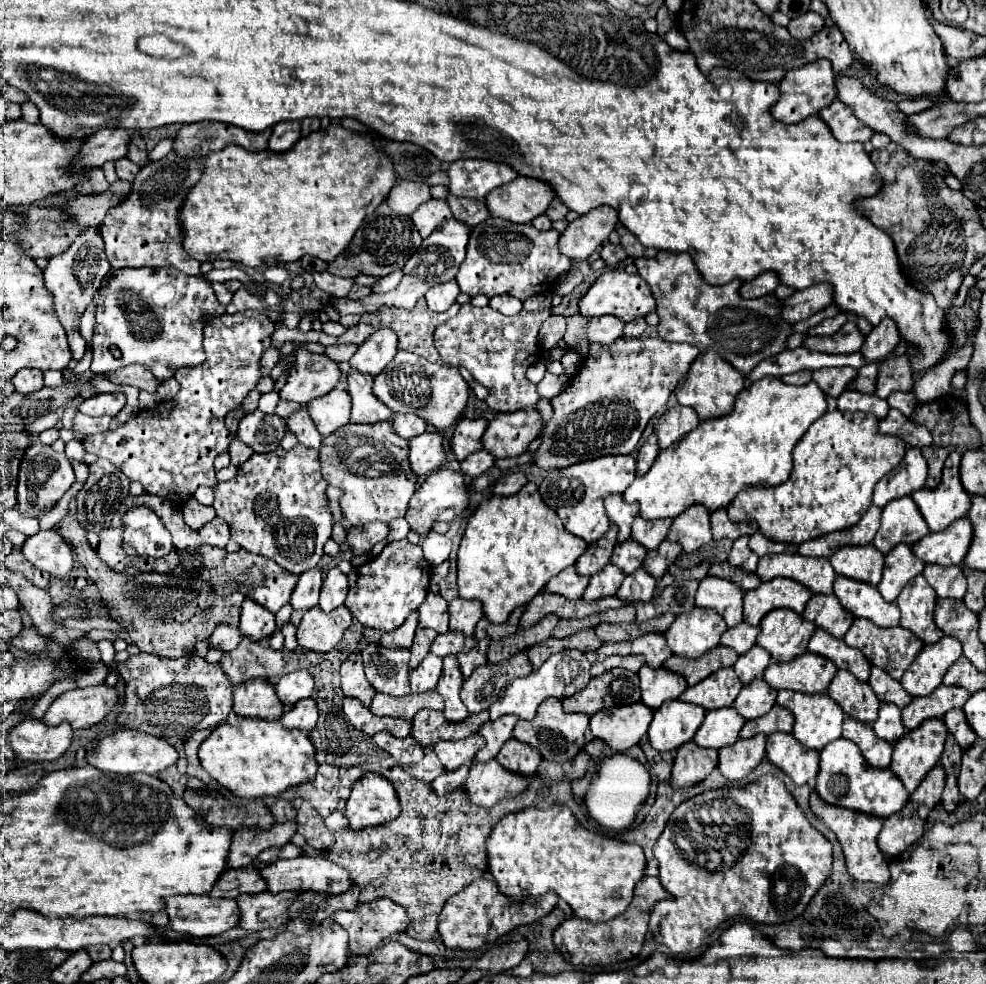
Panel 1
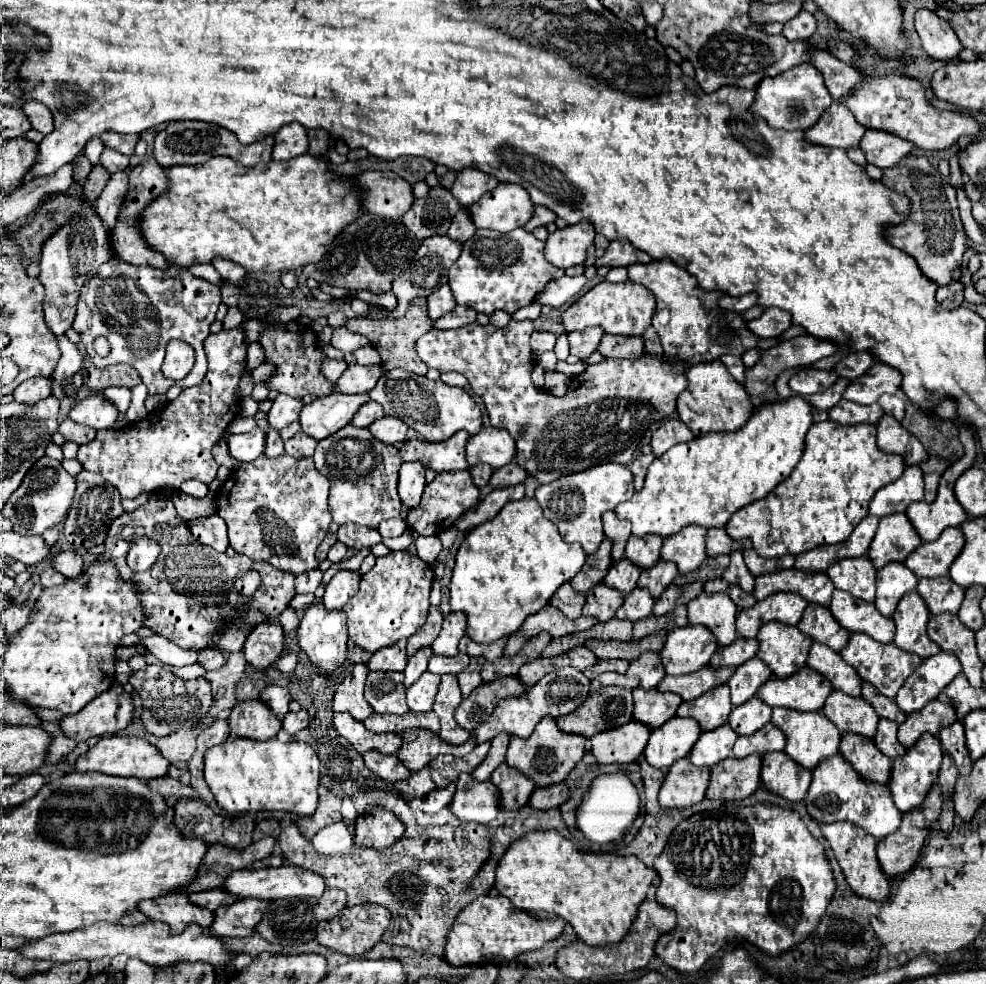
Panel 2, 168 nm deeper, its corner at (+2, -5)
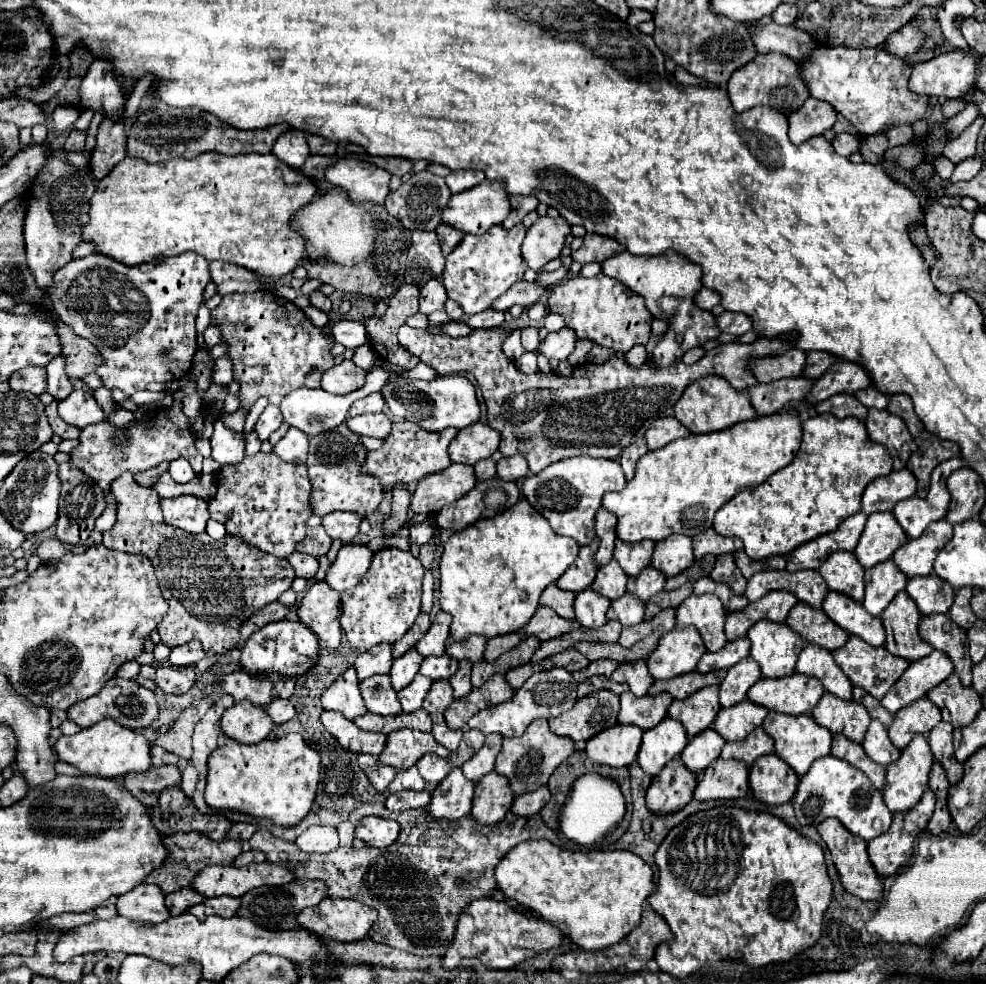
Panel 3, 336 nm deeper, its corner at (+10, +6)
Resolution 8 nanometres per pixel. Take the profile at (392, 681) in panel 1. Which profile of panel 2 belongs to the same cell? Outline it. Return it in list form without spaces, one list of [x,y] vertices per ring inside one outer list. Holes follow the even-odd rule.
[[[369,672],[365,682],[365,698],[379,714],[405,714],[403,672]]]

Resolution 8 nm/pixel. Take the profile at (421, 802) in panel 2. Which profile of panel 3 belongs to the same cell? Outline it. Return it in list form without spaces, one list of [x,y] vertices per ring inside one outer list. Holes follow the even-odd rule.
[[[423,789],[419,793],[415,791],[399,791],[399,793],[393,793],[387,797],[385,801],[385,807],[389,811],[409,811],[409,809],[425,809],[429,805],[429,795],[431,791],[429,789]]]

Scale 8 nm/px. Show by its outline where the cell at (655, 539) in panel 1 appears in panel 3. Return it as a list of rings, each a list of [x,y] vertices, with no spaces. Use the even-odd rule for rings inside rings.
[[[617,541],[613,557],[627,575],[637,577],[651,563],[653,545],[653,541],[641,541],[635,545],[623,545],[623,541]]]

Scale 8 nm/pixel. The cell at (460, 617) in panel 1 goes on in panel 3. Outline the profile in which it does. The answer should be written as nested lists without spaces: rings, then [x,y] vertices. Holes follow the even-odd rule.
[[[439,611],[427,631],[427,635],[423,637],[423,641],[419,641],[419,645],[415,647],[417,653],[421,657],[439,657],[443,655],[445,649],[445,641],[449,637],[449,625],[451,625],[451,615]]]

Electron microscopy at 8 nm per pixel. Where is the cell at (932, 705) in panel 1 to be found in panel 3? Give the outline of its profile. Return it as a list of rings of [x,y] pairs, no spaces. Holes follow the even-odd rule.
[[[927,697],[907,705],[895,715],[893,725],[889,727],[889,737],[897,749],[903,749],[915,735],[929,735],[929,731],[941,721],[939,707]]]

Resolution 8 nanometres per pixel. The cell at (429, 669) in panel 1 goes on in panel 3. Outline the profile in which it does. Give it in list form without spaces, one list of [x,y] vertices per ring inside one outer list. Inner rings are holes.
[[[417,673],[415,675],[415,681],[411,681],[411,685],[407,685],[407,689],[401,689],[397,693],[399,703],[401,703],[401,707],[403,707],[405,713],[413,713],[413,711],[421,709],[423,699],[425,699],[431,683],[433,681],[427,681],[427,677],[423,677],[423,675]]]

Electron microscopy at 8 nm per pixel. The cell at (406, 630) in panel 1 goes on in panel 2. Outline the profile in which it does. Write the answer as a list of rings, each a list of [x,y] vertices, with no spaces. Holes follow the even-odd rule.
[[[399,640],[387,648],[381,648],[371,656],[367,662],[369,670],[385,670],[385,672],[403,672],[407,664],[407,652],[405,652],[407,640]]]

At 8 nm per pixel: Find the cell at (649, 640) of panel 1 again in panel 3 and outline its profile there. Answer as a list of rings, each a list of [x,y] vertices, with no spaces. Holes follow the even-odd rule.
[[[635,661],[635,665],[619,665],[611,679],[617,683],[627,683],[629,691],[635,693],[635,697],[645,697],[647,689],[653,685],[645,661]]]

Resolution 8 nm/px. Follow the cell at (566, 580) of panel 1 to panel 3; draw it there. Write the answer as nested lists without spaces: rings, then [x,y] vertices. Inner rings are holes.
[[[551,585],[551,589],[543,591],[543,597],[541,597],[539,605],[551,607],[563,619],[575,619],[573,599],[575,599],[575,593],[567,593],[567,591],[557,589],[557,585]]]

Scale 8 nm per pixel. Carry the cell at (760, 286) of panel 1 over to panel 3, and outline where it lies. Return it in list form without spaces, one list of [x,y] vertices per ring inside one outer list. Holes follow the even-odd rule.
[[[701,287],[701,289],[695,293],[695,305],[697,305],[699,309],[707,309],[707,311],[711,311],[711,309],[717,307],[719,303],[721,303],[721,297],[719,297],[719,293],[713,291],[713,289]]]

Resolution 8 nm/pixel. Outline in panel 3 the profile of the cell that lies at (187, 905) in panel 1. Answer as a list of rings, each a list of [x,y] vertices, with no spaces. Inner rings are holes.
[[[143,883],[119,895],[117,913],[121,917],[141,921],[141,923],[159,923],[169,919],[165,907],[165,895],[159,893],[155,885],[143,885]]]

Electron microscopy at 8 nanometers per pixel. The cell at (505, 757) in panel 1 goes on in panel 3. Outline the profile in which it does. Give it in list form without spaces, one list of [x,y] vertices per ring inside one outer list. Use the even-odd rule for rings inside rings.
[[[491,771],[475,785],[471,817],[479,825],[497,825],[511,809],[511,803],[513,797],[511,789],[507,789],[507,781],[503,781],[503,777],[497,777],[497,773]]]

